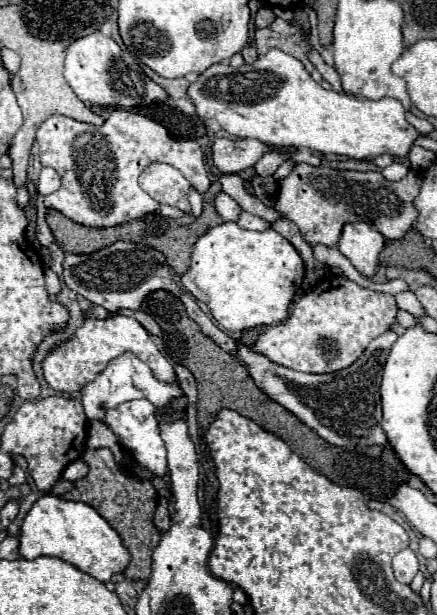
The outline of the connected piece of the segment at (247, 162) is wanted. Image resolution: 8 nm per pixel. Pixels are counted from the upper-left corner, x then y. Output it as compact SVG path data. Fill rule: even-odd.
M216 138L212 142L212 160L224 174L236 174L240 170L252 168L268 150L276 152L296 152L294 146L288 148L276 148L268 146L256 138Z

